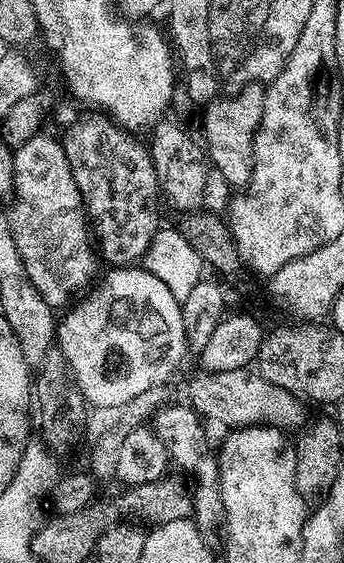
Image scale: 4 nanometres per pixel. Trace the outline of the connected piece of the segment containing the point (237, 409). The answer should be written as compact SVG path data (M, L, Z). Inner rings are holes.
M243 368L210 375L206 384L197 384L193 388L193 396L198 404L196 407L202 413L209 412L211 419L222 420L229 430L257 425L290 430L293 426L302 427L306 423L304 403L300 397L267 382L259 375L247 375L248 371Z

